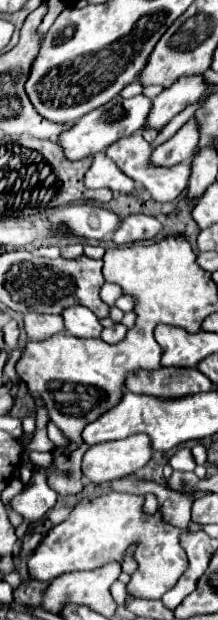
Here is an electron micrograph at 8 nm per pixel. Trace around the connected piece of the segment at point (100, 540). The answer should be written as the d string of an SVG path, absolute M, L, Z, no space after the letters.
M130 493L100 495L86 505L76 505L66 521L52 527L44 541L36 547L28 561L30 575L40 581L52 581L54 577L80 569L96 569L104 565L104 553L124 553L130 543L138 543L136 561L138 569L128 583L128 595L132 599L160 599L176 579L184 573L188 559L178 545L180 533L186 529L172 527L160 519L160 515L146 517L142 513L144 497Z

